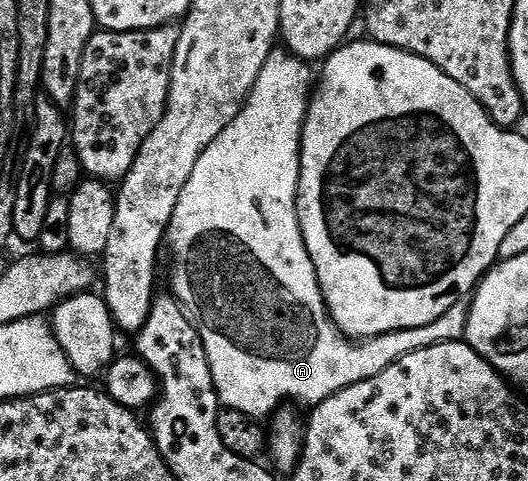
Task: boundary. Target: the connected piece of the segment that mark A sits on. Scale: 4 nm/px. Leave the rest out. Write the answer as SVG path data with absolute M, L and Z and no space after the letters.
M274 49L270 53L270 57L266 61L266 65L262 65L262 73L258 73L258 81L254 81L252 91L249 93L243 109L238 113L238 117L234 117L234 121L230 121L230 125L226 125L226 129L222 129L222 133L218 133L216 140L204 150L202 157L198 157L198 165L194 165L194 173L190 173L190 181L186 181L182 195L178 197L178 205L172 214L166 236L167 250L172 250L172 288L170 291L175 302L181 305L187 304L188 287L192 290L193 297L196 298L196 307L200 310L198 330L210 363L210 373L216 395L224 407L238 409L238 413L251 415L257 421L263 420L263 415L268 417L281 410L282 405L287 404L284 403L287 399L293 399L296 403L308 403L307 405L321 403L334 393L338 393L358 381L366 381L370 377L382 373L382 369L386 369L391 363L398 361L404 355L409 355L412 351L429 347L435 343L454 343L463 340L464 330L468 324L469 304L461 301L455 303L450 309L446 309L446 313L442 313L442 317L438 317L438 321L434 321L430 325L418 329L391 331L363 341L353 341L336 328L336 322L328 314L328 307L324 304L324 295L320 292L316 270L310 261L310 253L304 244L304 238L300 232L300 222L296 216L296 187L300 183L300 130L304 128L304 118L314 90L314 79L313 76L312 79L308 76L308 67L309 64L305 60L299 59L297 55L287 49Z

